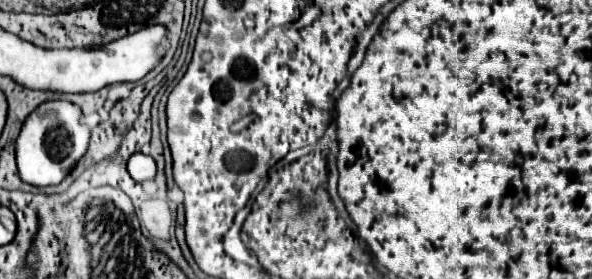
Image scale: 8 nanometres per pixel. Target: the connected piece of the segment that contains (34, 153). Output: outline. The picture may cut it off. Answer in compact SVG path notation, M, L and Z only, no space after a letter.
M43 102L23 124L17 138L17 168L31 186L57 186L81 160L89 146L89 128L81 124L81 110L71 102Z

